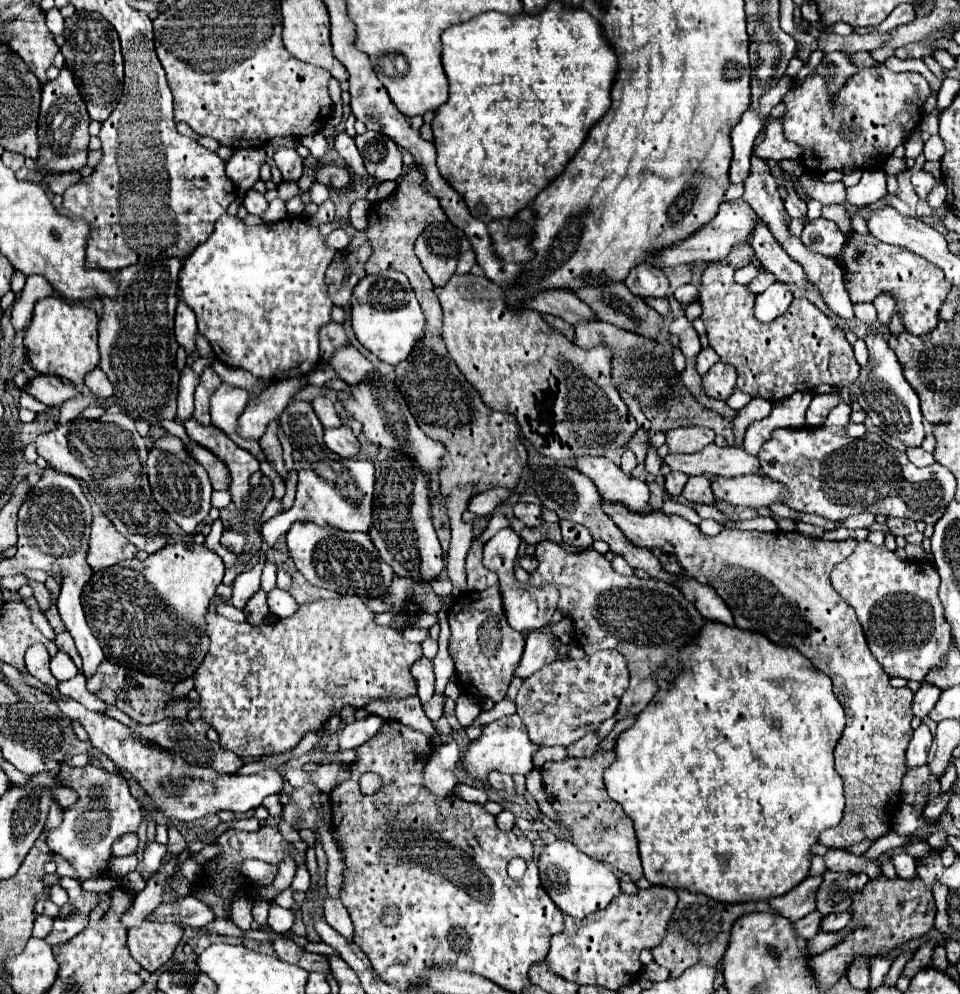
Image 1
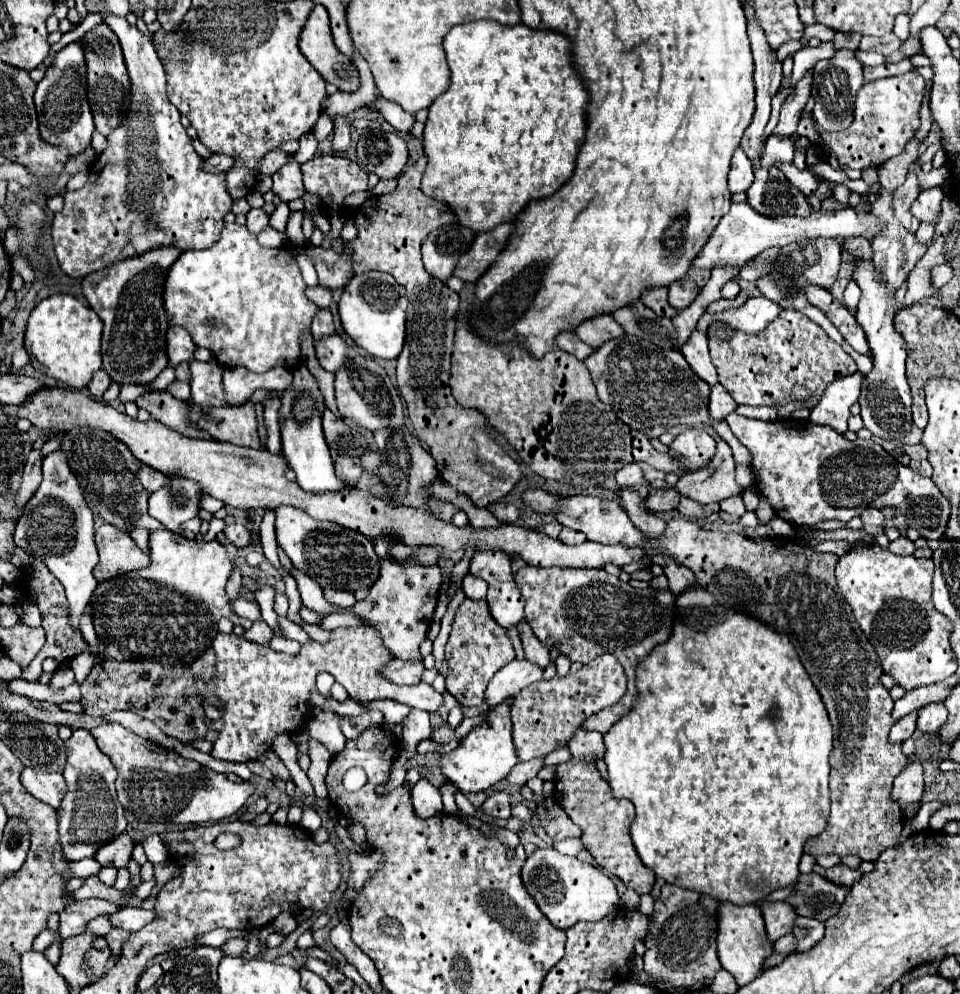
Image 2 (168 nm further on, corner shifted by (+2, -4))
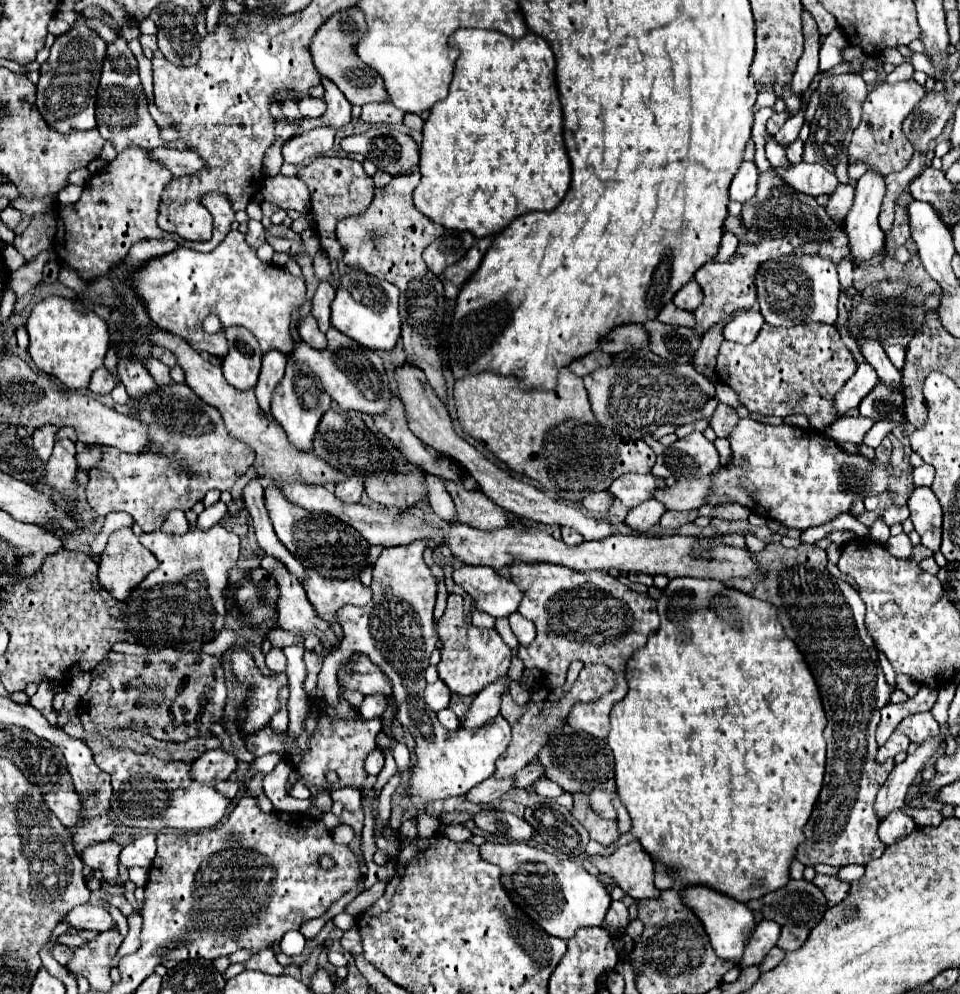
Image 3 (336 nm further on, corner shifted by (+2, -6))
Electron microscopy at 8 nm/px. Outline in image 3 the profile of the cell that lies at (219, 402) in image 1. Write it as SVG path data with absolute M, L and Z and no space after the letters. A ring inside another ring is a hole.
M229 327L229 353L223 359L223 375L237 389L251 389L259 377L261 349L255 335L245 327Z

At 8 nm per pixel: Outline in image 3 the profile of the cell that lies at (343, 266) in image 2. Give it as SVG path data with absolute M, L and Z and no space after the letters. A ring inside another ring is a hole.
M269 225L265 227L265 239L267 243L275 249L275 251L285 251L289 255L297 255L297 253L305 253L301 237L285 225Z

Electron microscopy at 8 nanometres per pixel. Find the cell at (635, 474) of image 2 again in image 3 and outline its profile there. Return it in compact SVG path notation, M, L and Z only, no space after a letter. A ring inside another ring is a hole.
M627 473L627 475L621 475L619 479L615 479L615 483L611 483L609 491L613 491L613 495L627 509L633 509L639 503L643 503L645 499L649 499L651 491L655 491L655 477L651 473L647 473L647 475Z

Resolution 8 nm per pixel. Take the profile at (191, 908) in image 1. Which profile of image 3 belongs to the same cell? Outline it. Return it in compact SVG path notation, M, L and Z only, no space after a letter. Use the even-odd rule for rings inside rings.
M91 903L79 905L73 911L69 911L63 923L75 929L93 929L93 931L107 931L115 927L115 921L111 919L111 915L103 907L97 907Z

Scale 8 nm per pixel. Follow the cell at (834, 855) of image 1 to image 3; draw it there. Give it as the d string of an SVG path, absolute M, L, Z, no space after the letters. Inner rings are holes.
M815 875L815 881L813 883L823 891L823 895L827 897L827 905L829 907L841 903L849 895L849 883L841 883L837 877Z

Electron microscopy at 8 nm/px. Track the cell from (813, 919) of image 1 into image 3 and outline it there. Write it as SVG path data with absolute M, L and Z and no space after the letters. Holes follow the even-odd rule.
M773 947L767 955L765 955L765 959L761 961L761 973L765 973L765 971L769 971L769 969L773 969L781 959L783 959L783 955L785 955L785 951L783 949L779 949L779 947Z

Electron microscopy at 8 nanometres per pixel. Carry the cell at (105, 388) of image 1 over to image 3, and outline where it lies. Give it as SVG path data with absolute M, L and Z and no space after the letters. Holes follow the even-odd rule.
M99 367L99 369L93 373L93 377L91 377L89 389L91 389L93 393L99 393L99 395L101 395L101 393L111 393L113 387L115 387L113 375L111 375L105 367Z

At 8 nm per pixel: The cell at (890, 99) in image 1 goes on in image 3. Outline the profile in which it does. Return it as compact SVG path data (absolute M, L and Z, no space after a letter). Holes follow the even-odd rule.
M913 79L901 81L901 83L885 83L877 89L873 89L865 103L863 103L863 119L859 127L853 133L853 141L849 145L849 161L861 159L871 169L879 171L881 175L889 175L895 171L901 171L911 161L911 155L915 153L913 145L901 131L901 123L905 117L917 107L917 103L925 97L925 87L915 83Z

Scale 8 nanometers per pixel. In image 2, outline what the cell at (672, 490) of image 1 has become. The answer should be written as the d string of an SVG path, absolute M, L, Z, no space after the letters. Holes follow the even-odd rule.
M665 487L665 489L659 489L657 493L653 493L651 497L647 497L645 505L653 513L657 513L657 511L673 511L679 505L679 497L681 495L675 491L675 487Z

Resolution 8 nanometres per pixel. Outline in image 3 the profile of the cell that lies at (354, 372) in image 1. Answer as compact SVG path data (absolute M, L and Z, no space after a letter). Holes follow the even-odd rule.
M307 315L307 317L299 319L299 323L297 323L297 331L299 331L301 339L303 339L307 345L315 347L315 349L323 349L323 347L327 345L325 333L319 331L317 321L313 319L313 315Z

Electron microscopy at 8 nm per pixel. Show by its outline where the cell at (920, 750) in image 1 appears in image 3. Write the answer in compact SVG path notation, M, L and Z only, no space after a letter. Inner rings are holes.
M899 809L899 811L893 811L887 819L881 821L881 825L879 825L879 839L889 847L889 845L905 839L915 827L917 827L915 821Z

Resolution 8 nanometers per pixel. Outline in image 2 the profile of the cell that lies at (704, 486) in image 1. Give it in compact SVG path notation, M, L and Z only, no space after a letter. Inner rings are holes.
M681 497L681 503L677 507L677 511L685 517L695 517L695 519L701 519L701 517L707 517L715 511L719 511L719 505L717 503L711 503L711 505L701 505L693 499L687 499L687 497Z

